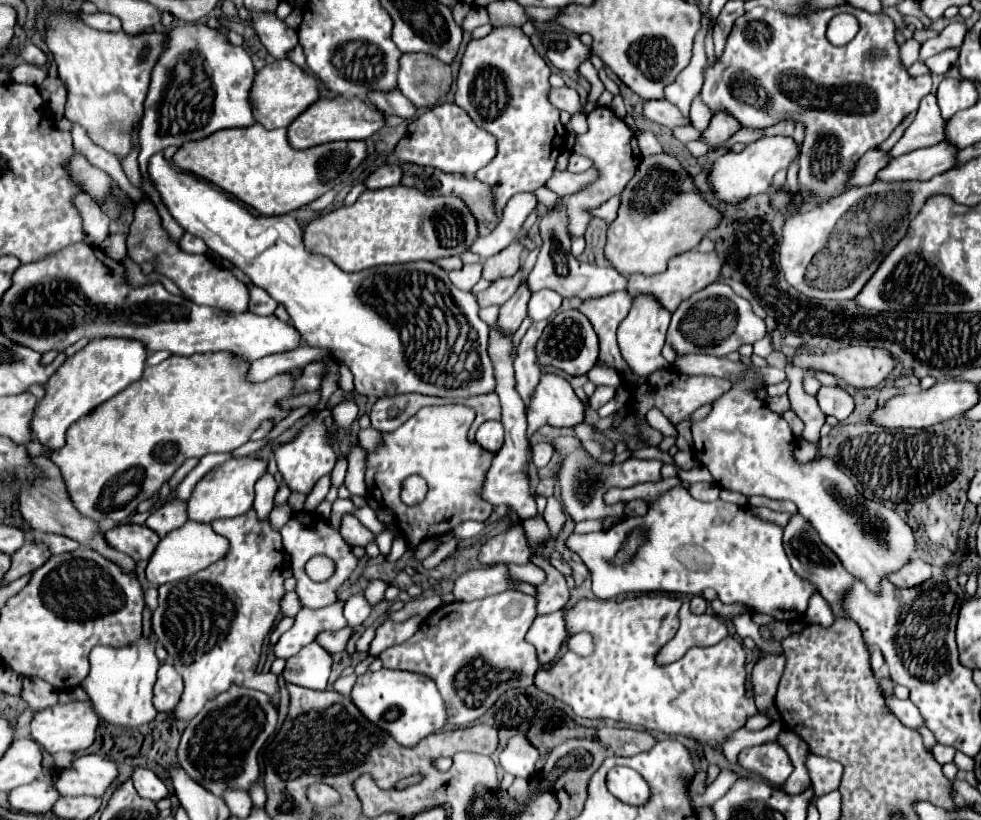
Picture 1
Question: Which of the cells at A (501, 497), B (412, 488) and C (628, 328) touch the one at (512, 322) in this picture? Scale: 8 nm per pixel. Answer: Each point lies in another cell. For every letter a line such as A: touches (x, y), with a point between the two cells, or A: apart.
A: touches (500, 333)
B: apart
C: apart

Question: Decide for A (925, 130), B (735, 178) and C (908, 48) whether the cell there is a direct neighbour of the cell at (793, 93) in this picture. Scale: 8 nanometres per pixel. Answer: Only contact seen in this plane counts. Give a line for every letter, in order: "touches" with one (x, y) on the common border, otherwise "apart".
A: touches (921, 100)
B: touches (799, 152)
C: touches (900, 58)

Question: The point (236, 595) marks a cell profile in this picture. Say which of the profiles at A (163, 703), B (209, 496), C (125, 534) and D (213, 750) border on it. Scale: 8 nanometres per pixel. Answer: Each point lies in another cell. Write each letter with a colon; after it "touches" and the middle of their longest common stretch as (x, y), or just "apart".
A: touches (182, 683)
B: touches (231, 517)
C: apart
D: touches (225, 691)

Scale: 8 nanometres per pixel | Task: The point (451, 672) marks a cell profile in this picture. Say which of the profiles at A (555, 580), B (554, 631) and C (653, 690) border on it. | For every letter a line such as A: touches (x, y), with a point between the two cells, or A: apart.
A: touches (534, 604)
B: touches (532, 643)
C: touches (535, 673)

